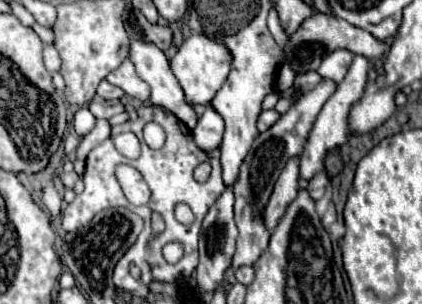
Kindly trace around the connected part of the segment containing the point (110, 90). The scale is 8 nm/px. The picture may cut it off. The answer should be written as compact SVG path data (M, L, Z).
M101 81L99 89L97 89L97 95L101 95L103 99L121 99L121 97L125 97L123 89L111 85L109 81Z

